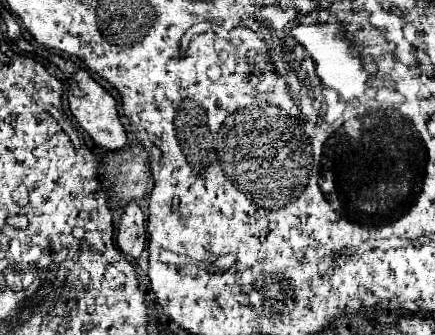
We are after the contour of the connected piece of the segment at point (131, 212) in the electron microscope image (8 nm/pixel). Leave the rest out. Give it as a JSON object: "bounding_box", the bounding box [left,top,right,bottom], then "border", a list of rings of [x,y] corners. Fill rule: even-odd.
{"bounding_box":[116,203,146,257],"border":[[[130,203],[120,219],[116,243],[126,257],[138,257],[146,245],[146,227],[144,227],[144,213],[136,203]]]}

